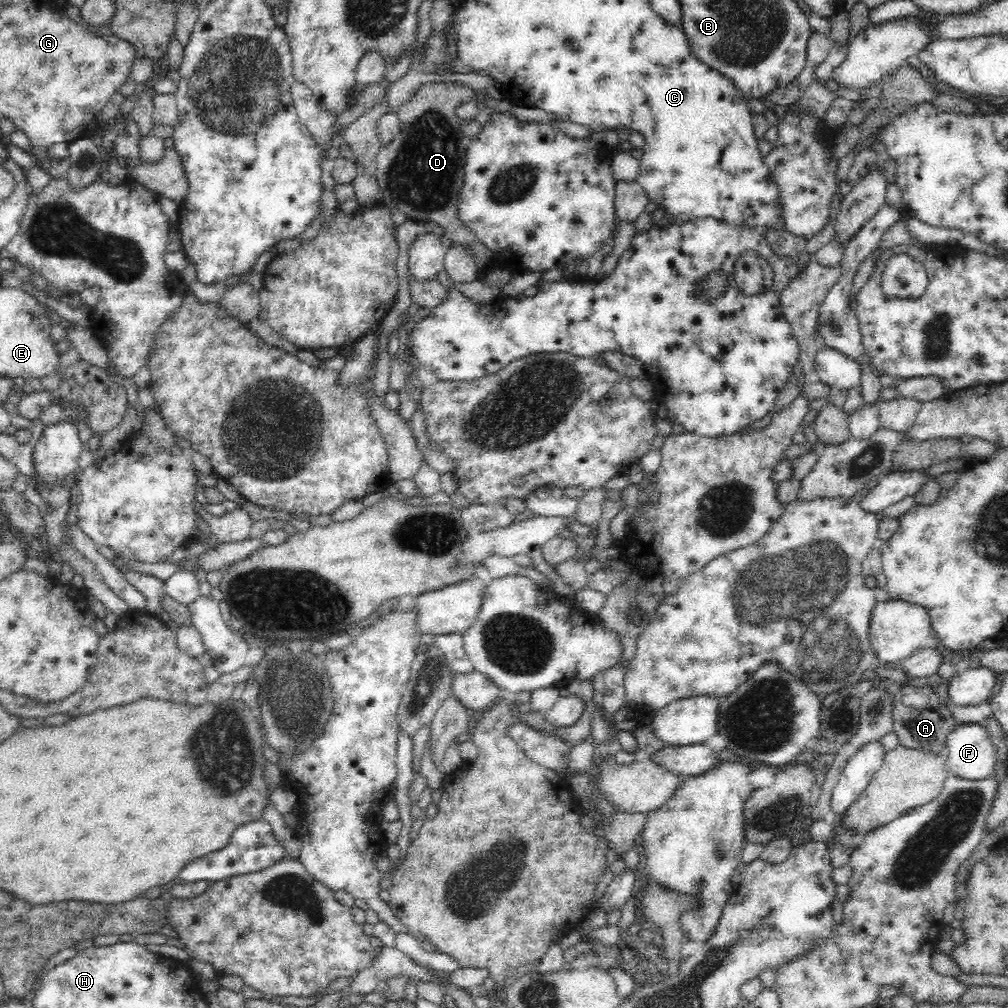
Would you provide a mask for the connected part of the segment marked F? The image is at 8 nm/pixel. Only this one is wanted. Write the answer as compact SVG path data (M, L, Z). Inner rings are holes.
M961 723L947 736L947 774L966 780L982 780L995 772L997 754L986 727Z

